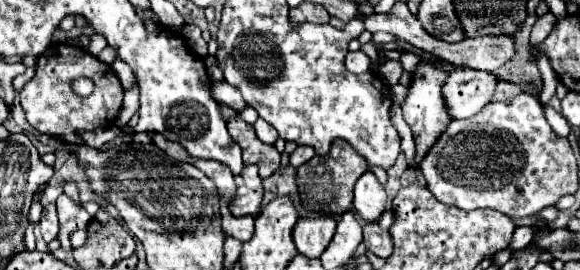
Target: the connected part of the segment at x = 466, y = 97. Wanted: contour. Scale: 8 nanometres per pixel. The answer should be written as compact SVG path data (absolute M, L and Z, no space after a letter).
M434 58L434 66L446 74L442 96L454 120L478 114L492 100L498 84L492 74L470 68L444 68L440 58Z

